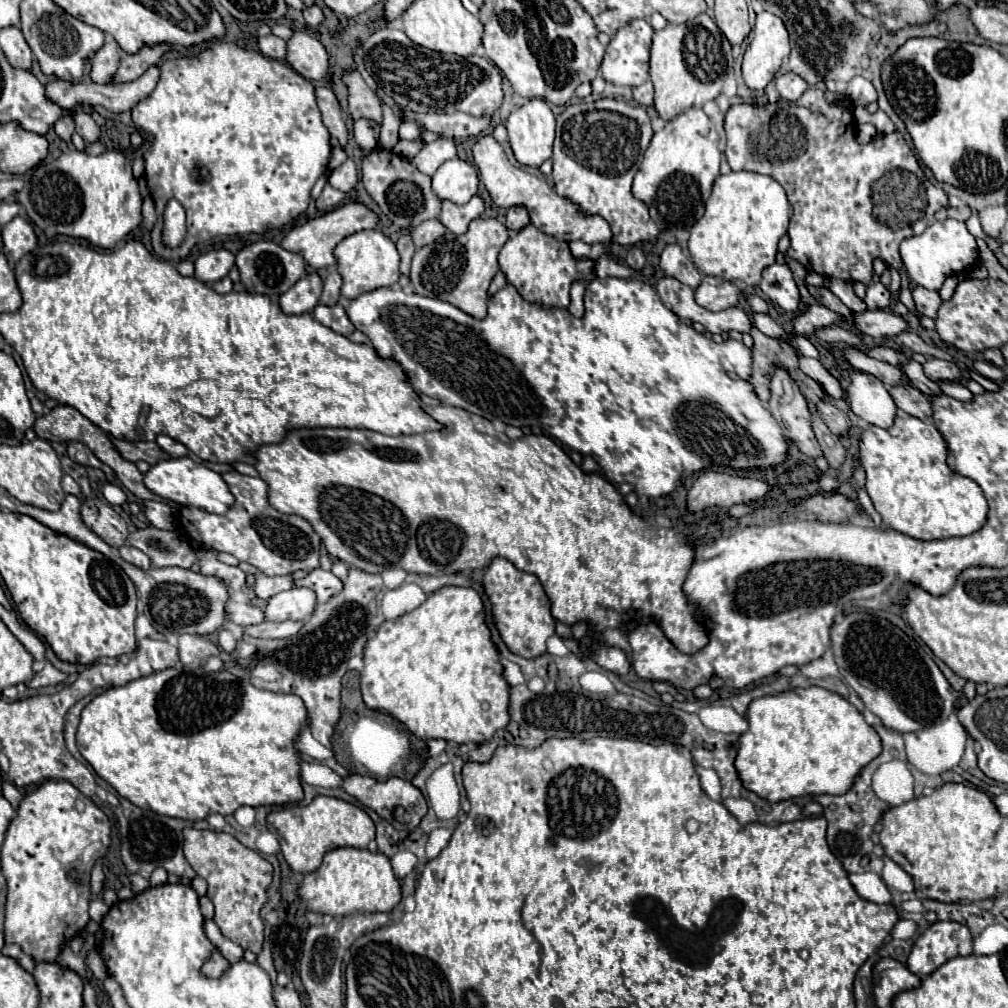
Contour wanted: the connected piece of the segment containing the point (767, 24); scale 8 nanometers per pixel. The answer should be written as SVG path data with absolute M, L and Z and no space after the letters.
M768 11L756 15L754 39L746 47L742 61L746 85L752 89L764 89L788 53L790 41L782 19Z

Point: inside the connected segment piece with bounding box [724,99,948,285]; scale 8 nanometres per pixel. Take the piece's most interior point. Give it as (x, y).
(826, 173)

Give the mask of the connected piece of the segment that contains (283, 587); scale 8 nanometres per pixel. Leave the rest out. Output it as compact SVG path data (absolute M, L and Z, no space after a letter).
M240 562L239 567L243 571L252 571L256 575L254 593L262 601L268 601L272 595L276 595L280 591L288 591L292 587L292 577L290 575L284 575L284 577L268 577L268 575L260 573L258 569L254 569L252 565L246 562Z

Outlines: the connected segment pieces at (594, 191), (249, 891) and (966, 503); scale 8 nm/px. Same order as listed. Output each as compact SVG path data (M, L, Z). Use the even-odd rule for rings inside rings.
M620 99L574 103L556 117L554 189L558 195L578 203L582 211L596 213L608 221L612 239L618 245L654 243L660 237L660 229L648 215L646 203L634 199L630 191L650 139L652 127L646 109Z
M186 827L182 831L184 835L184 855L196 875L204 877L208 881L208 899L214 903L214 921L220 927L222 935L234 943L238 943L242 949L260 953L264 943L264 921L260 917L260 911L264 903L268 901L268 889L272 883L272 865L258 855L256 851L244 847L240 841L236 841L232 835L224 831L208 831L208 829L192 829Z
M907 413L896 415L890 429L880 429L870 425L860 433L860 463L866 471L866 491L874 503L874 509L882 515L886 527L910 535L914 539L932 541L948 537L966 537L978 531L986 523L988 503L976 481L954 473L946 465L946 439L940 435L932 421L922 421Z

